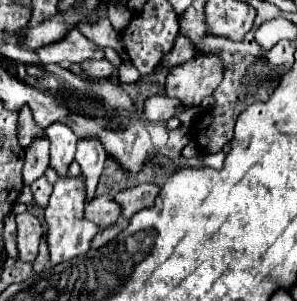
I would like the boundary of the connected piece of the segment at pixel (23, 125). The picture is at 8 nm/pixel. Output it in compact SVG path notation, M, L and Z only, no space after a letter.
M20 109L20 117L18 117L18 143L22 147L28 147L32 143L34 137L44 135L42 129L38 129L38 125L32 119L30 109Z

